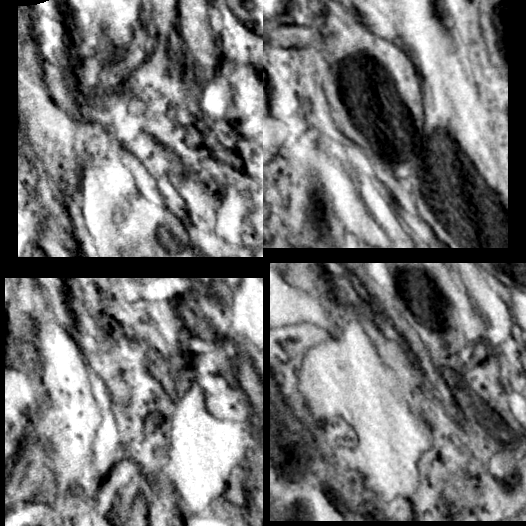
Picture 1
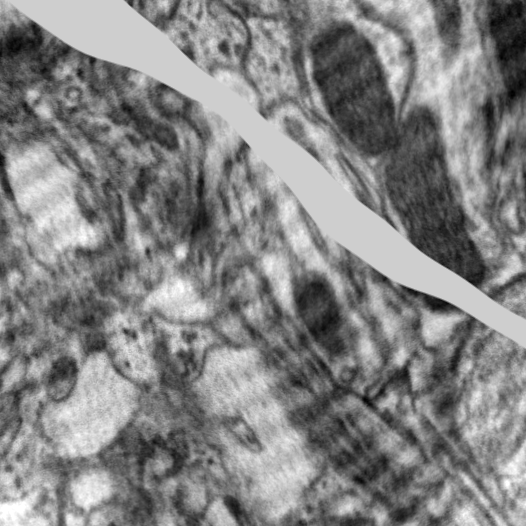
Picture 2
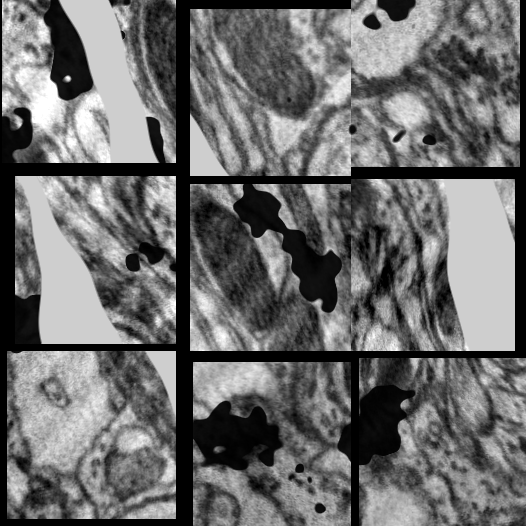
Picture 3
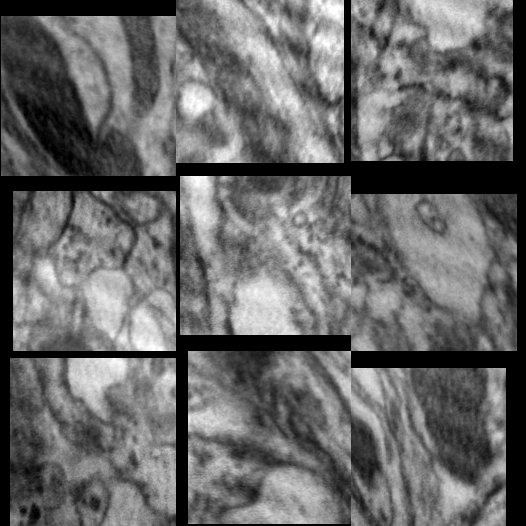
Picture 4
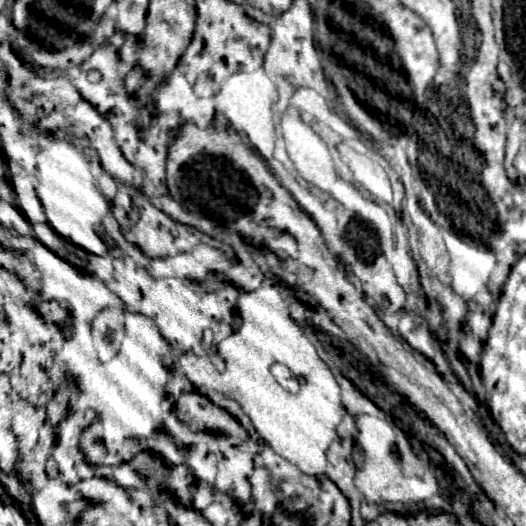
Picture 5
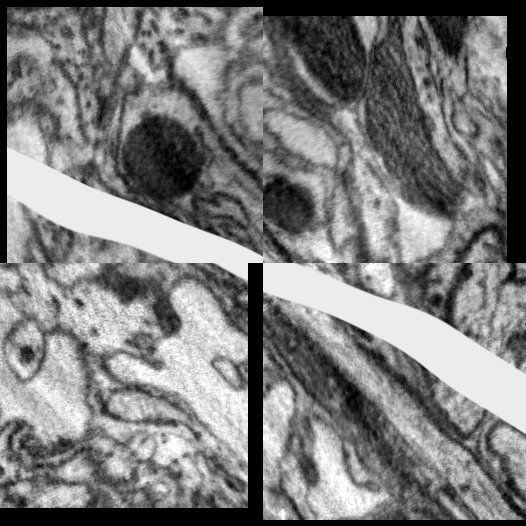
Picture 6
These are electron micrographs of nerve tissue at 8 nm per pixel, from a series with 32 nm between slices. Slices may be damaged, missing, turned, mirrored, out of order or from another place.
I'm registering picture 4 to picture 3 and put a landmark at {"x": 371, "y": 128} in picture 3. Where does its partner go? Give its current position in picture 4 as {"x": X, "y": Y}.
{"x": 423, "y": 102}

